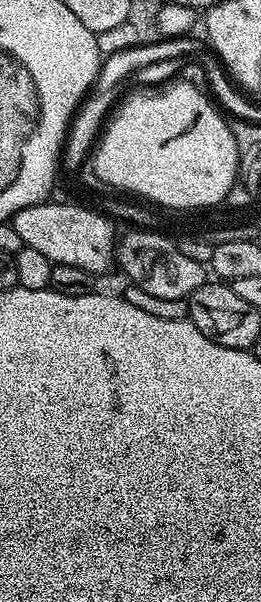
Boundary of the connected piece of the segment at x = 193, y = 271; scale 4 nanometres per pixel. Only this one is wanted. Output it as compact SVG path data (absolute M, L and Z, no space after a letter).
M137 227L133 231L126 237L124 234L115 245L116 264L119 269L121 265L132 284L156 298L188 300L190 295L208 282L209 271L206 264L183 255L174 238L164 237L161 233L149 233L153 231L145 227Z

